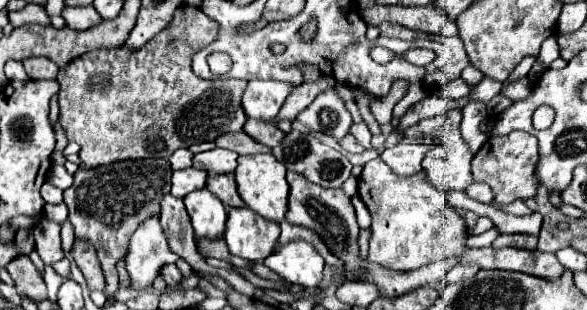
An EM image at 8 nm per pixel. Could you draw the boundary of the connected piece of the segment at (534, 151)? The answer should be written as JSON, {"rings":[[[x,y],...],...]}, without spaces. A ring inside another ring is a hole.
{"rings":[[[513,131],[508,136],[488,138],[492,148],[482,148],[472,158],[472,176],[474,182],[484,182],[492,188],[494,202],[508,204],[514,200],[526,200],[536,194],[538,182],[534,180],[534,166],[538,162],[538,142],[524,131]]]}

